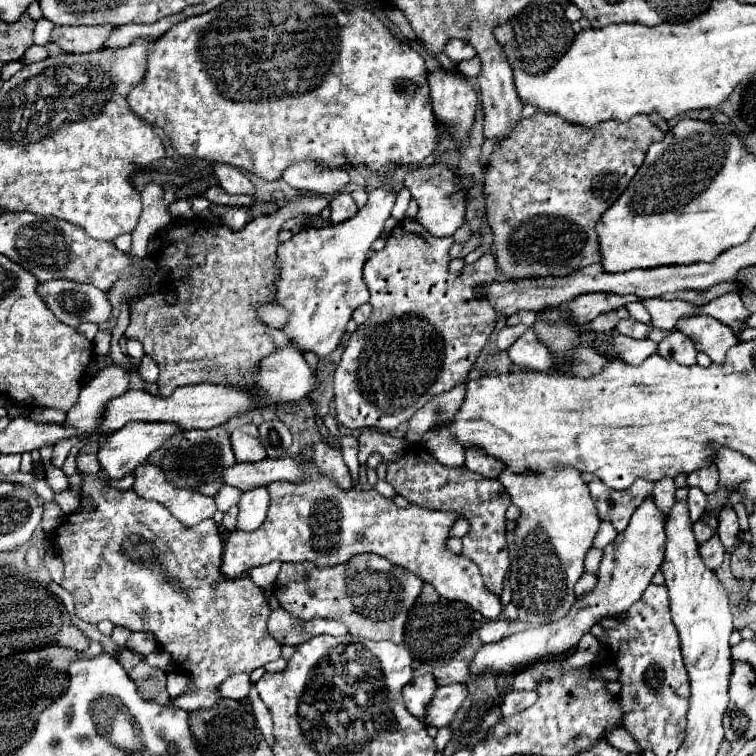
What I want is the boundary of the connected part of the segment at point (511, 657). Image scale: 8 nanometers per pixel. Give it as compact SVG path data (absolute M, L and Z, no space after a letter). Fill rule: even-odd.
M648 496L632 514L630 524L624 532L620 532L612 544L604 548L604 556L598 570L598 584L592 592L574 602L572 610L550 624L542 624L536 628L528 628L524 632L512 634L500 642L484 644L476 658L470 662L474 672L510 672L510 668L524 668L536 660L552 660L556 656L564 656L570 648L578 644L582 634L586 634L600 618L612 618L626 612L636 600L640 600L646 586L652 582L652 576L660 570L664 560L666 546L666 526L664 514L656 508L654 498Z

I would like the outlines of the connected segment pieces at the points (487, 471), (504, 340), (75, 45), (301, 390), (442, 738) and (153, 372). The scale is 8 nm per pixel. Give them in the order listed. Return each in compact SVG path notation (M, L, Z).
M468 446L466 448L466 460L464 466L476 474L482 474L486 478L496 478L496 474L500 474L500 470L504 468L504 464L492 456L488 456L484 450L476 450L476 446Z
M520 324L520 326L504 326L502 330L500 330L500 334L498 334L498 340L496 340L496 344L498 344L498 348L500 350L508 350L508 346L514 342L514 340L518 340L522 334L526 332L526 326L524 324Z
M112 24L104 26L54 26L50 42L64 52L96 52L104 48L106 38L114 32Z
M278 348L258 362L258 390L268 402L300 400L316 388L316 374L294 348Z
M445 726L438 729L438 732L434 738L437 750L443 751L451 737L452 729L450 728L450 726Z
M146 354L146 356L142 358L140 368L138 368L138 374L140 374L140 378L146 380L146 382L156 382L156 378L158 378L158 364L154 362L152 356Z

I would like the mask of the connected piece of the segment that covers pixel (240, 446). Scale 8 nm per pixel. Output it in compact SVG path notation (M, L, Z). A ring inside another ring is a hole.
M242 426L242 430L234 430L230 434L230 442L232 442L232 450L238 462L258 462L266 456L260 444L256 426L250 426L250 428Z

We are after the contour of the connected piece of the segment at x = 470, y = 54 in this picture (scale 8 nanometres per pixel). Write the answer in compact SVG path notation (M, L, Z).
M452 40L452 42L448 42L448 46L444 48L444 52L446 52L446 56L454 64L460 64L464 60L472 60L476 56L476 50L468 42L464 42L464 40Z

